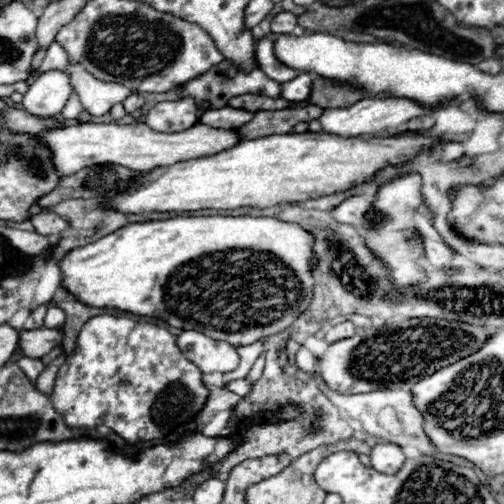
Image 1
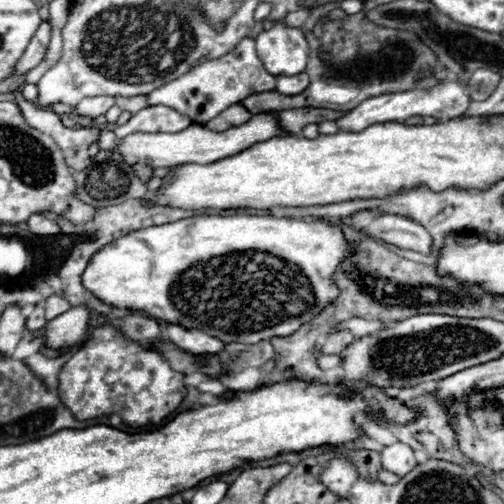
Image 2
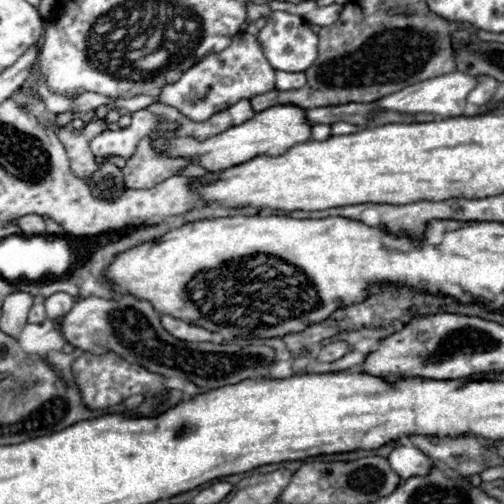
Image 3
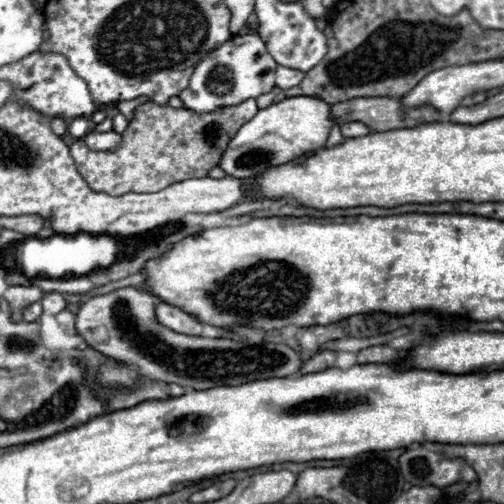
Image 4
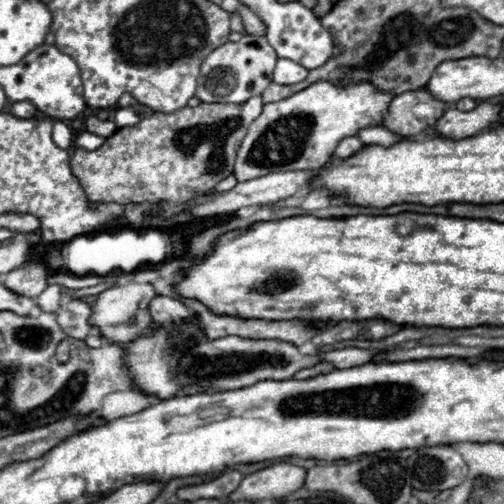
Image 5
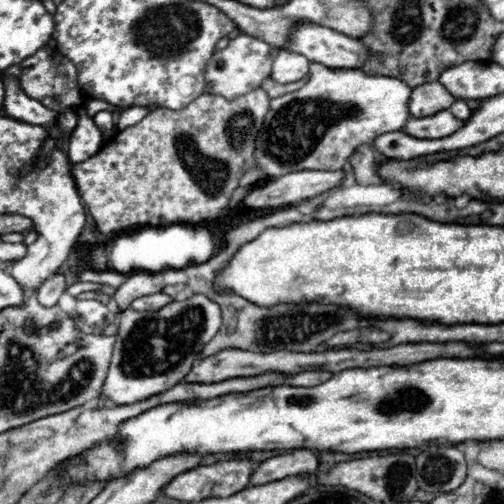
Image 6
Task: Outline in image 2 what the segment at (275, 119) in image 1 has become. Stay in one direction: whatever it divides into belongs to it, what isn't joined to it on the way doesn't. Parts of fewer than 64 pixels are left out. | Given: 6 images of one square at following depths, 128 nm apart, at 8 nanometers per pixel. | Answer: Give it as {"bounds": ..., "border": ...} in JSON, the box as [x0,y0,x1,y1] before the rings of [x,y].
{"bounds":[278,108,346,134],"border":[[[298,108],[298,110],[282,110],[278,112],[280,124],[284,124],[284,130],[288,134],[300,134],[302,128],[310,122],[324,122],[324,120],[338,120],[346,112],[340,110],[326,110],[326,108]]]}

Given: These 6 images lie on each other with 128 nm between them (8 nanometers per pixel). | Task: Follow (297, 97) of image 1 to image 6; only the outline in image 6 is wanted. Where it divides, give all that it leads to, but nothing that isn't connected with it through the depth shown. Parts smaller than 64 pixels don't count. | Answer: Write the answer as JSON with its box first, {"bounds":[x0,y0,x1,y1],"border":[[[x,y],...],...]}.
{"bounds":[272,48,308,84],"border":[[[280,48],[274,64],[272,64],[272,78],[280,84],[290,84],[290,82],[298,82],[308,74],[308,60],[304,56],[300,56],[298,52]]]}

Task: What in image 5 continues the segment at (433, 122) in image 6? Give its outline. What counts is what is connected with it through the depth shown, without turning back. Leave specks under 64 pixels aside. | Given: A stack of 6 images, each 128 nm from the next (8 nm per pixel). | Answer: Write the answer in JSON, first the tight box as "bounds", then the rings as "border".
{"bounds":[426,102,500,140],"border":[[[482,102],[472,112],[460,112],[456,108],[448,108],[434,126],[428,126],[426,132],[438,134],[442,138],[462,140],[468,136],[476,136],[482,130],[488,130],[500,122],[500,106]]]}

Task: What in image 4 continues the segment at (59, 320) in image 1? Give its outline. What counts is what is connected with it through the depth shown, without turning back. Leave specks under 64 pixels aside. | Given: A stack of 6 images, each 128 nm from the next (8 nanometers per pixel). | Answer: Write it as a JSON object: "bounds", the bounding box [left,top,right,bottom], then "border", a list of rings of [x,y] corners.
{"bounds":[42,292,66,316],"border":[[[48,292],[48,294],[44,294],[44,298],[42,298],[42,308],[44,308],[44,314],[56,316],[58,312],[62,312],[62,310],[66,308],[66,300],[64,300],[62,294],[58,294],[58,292]]]}

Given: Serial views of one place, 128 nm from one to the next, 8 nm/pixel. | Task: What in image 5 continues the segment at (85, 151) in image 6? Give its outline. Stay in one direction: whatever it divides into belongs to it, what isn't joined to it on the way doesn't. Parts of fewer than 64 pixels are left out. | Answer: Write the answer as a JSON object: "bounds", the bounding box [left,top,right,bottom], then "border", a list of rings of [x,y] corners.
{"bounds":[76,130,104,150],"border":[[[80,130],[76,134],[76,148],[82,148],[82,150],[96,150],[100,148],[100,144],[104,144],[104,138],[102,136],[96,136],[88,130]]]}

